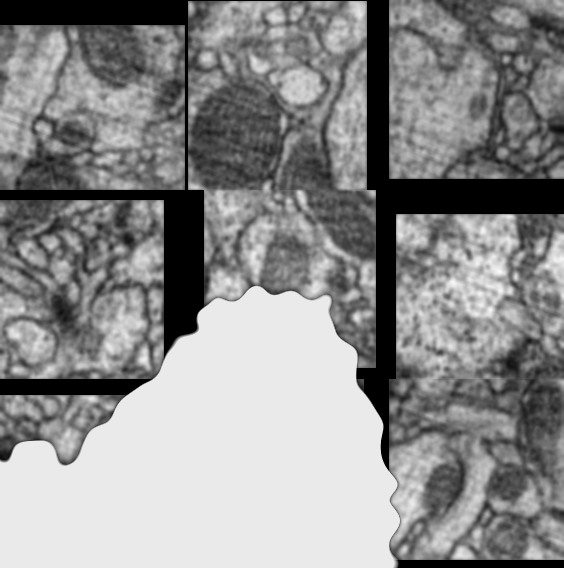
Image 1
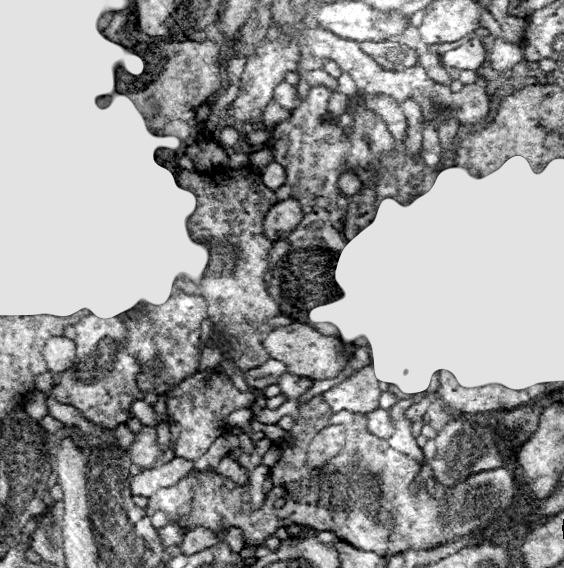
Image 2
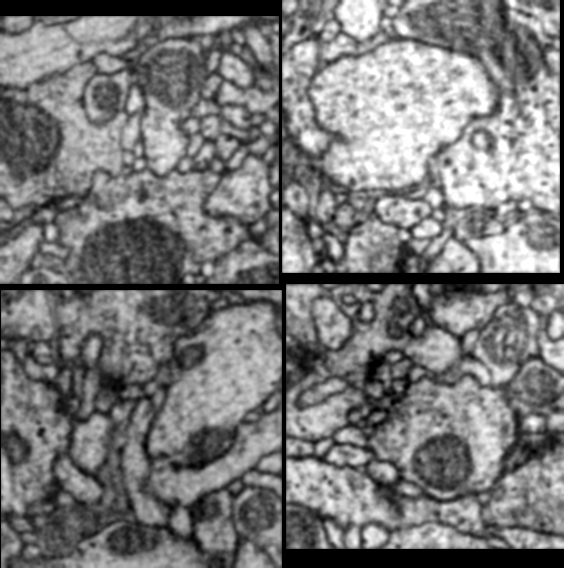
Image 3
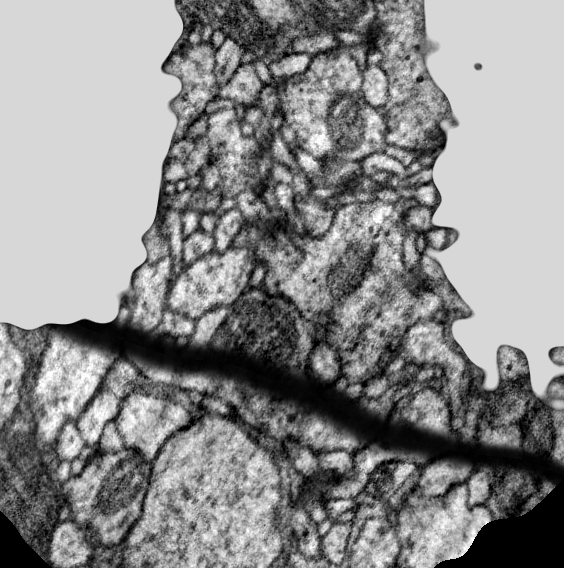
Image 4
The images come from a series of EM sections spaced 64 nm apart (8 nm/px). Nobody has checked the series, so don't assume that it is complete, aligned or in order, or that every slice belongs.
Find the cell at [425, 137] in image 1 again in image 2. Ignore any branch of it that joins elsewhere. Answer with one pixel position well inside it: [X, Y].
[538, 165]

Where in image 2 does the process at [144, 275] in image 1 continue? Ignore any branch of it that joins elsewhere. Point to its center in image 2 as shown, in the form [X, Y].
[359, 393]

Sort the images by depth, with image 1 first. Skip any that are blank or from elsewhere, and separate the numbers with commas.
1, 3, 4, 2

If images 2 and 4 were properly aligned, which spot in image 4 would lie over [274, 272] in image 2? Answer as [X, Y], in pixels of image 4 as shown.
[285, 323]

